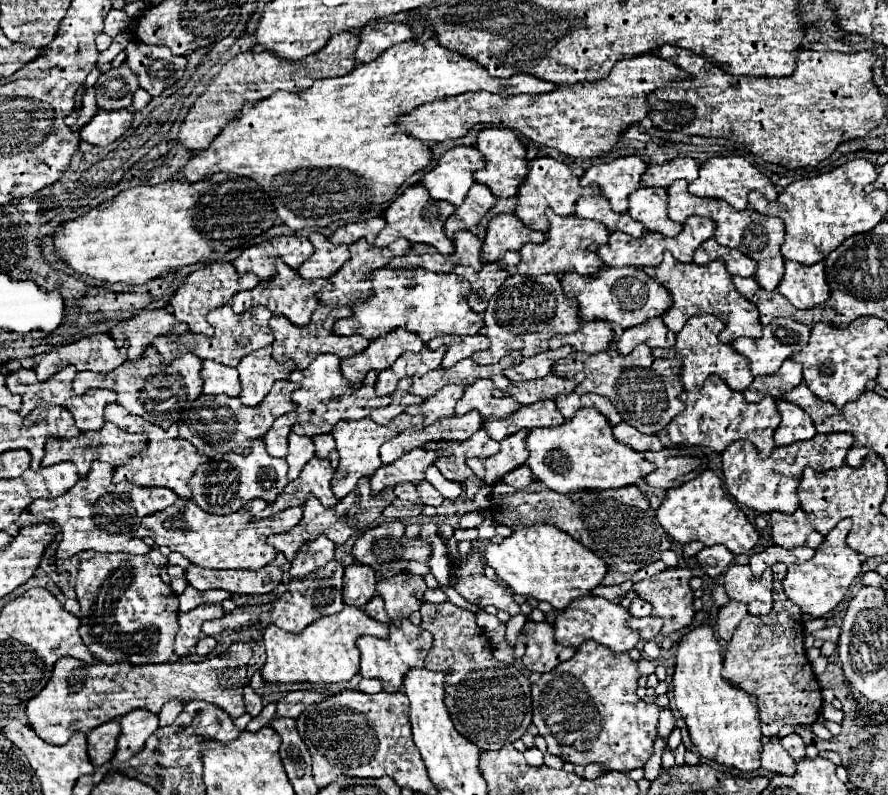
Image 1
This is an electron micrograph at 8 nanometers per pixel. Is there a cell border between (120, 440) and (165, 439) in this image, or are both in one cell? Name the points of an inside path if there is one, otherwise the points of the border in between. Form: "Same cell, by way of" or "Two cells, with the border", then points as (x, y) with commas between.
Two cells, with the border (115, 468), (125, 465), (132, 457), (146, 450), (148, 436), (143, 433)

